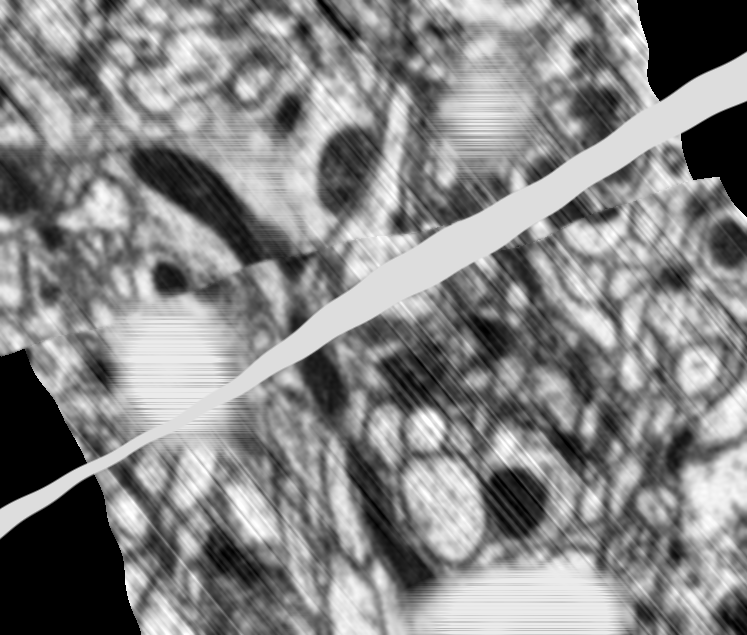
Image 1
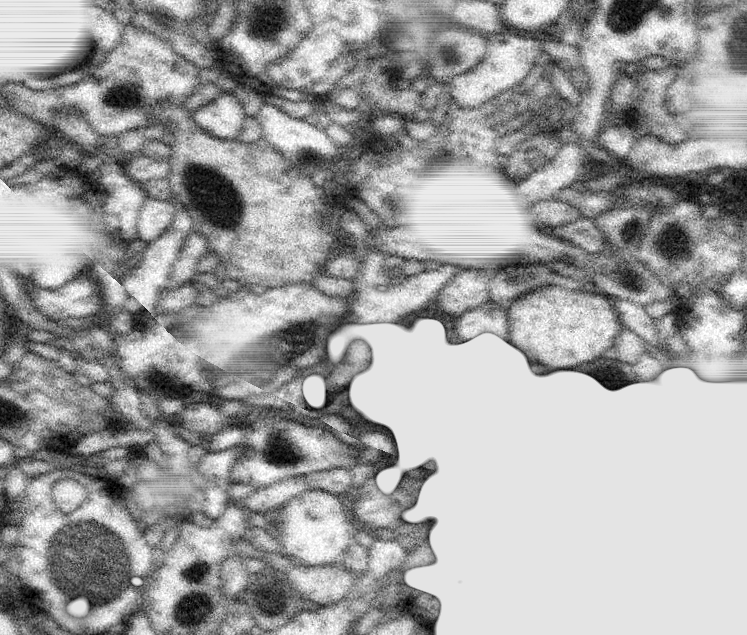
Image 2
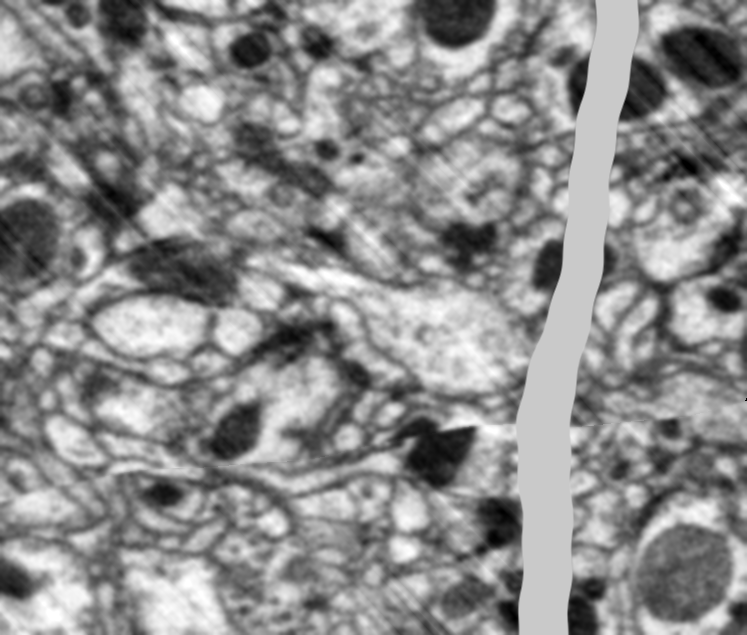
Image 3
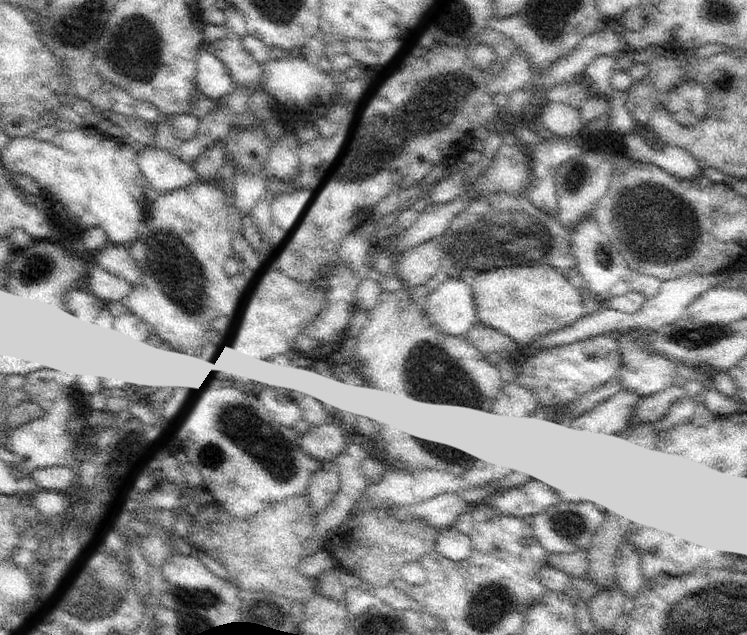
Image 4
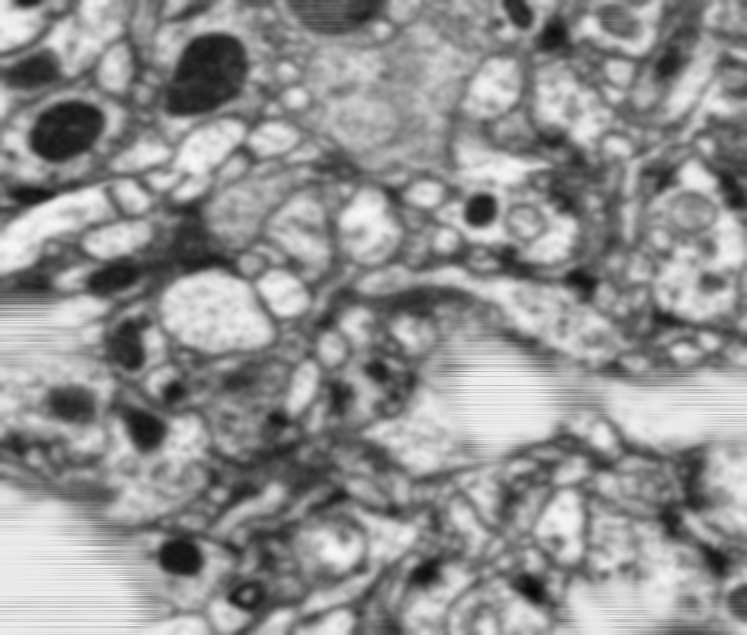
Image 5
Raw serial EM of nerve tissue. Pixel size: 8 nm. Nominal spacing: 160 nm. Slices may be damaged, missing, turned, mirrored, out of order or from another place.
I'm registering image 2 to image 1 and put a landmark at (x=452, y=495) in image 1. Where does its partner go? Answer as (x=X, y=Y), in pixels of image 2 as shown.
(x=561, y=329)

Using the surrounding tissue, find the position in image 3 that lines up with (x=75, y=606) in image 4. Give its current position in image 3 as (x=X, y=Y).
(x=690, y=609)

